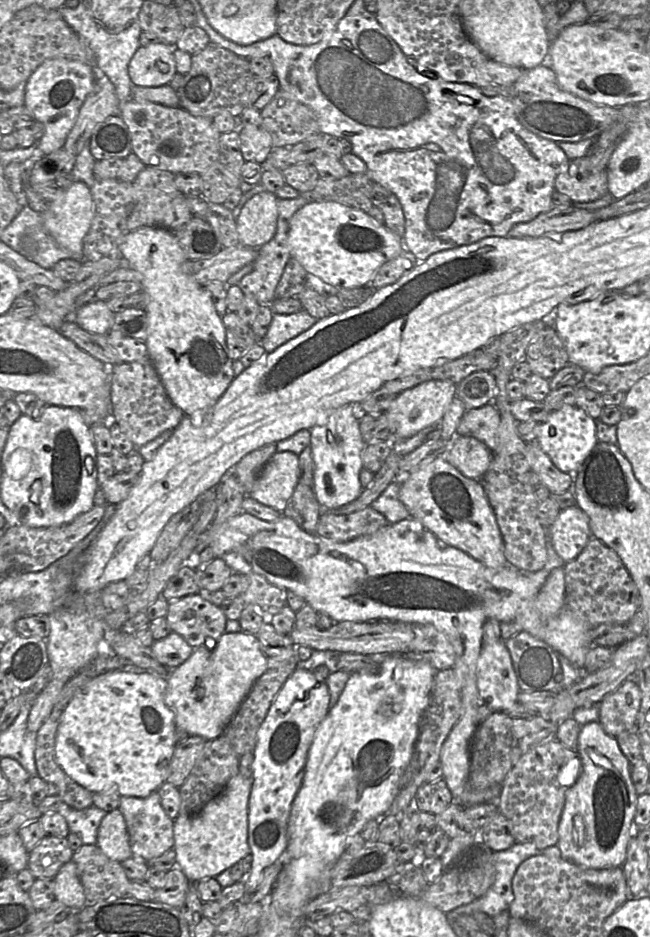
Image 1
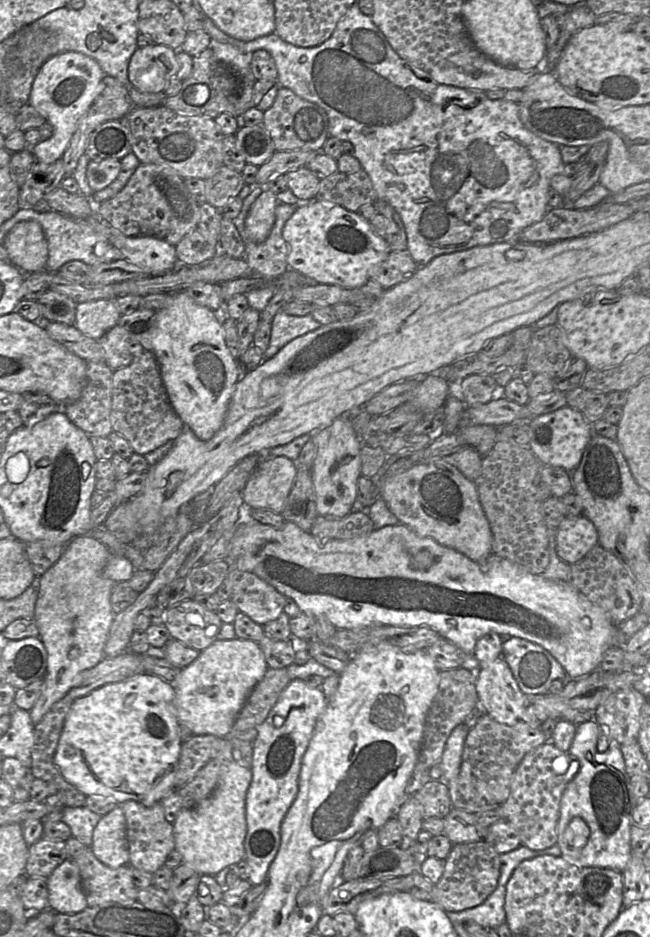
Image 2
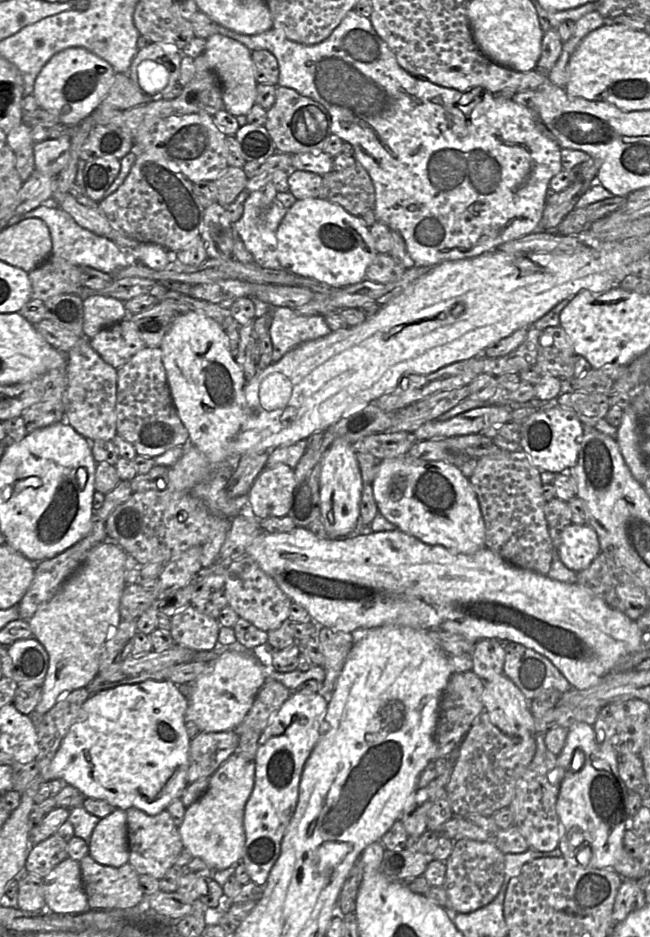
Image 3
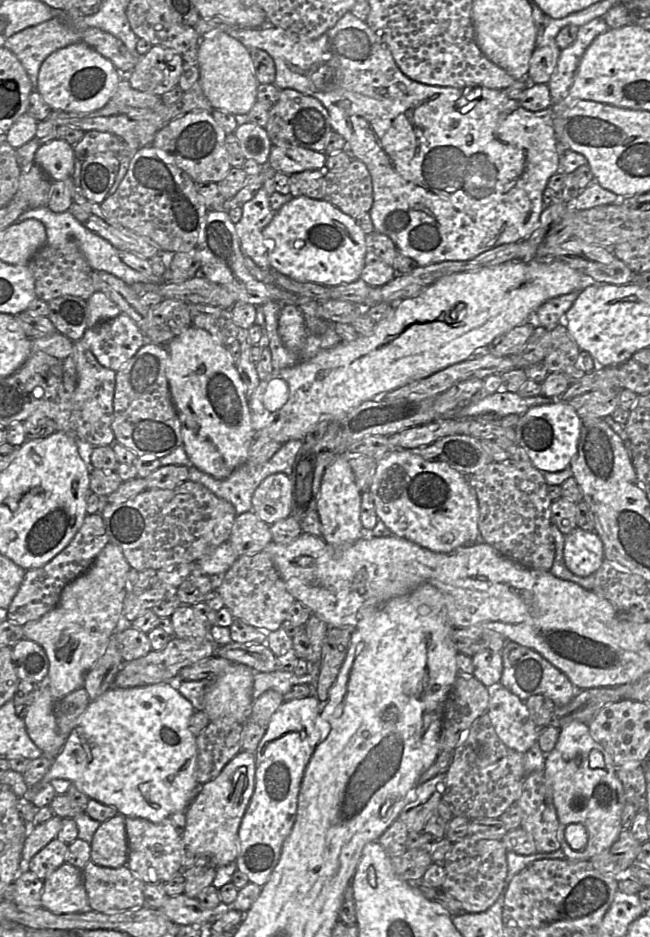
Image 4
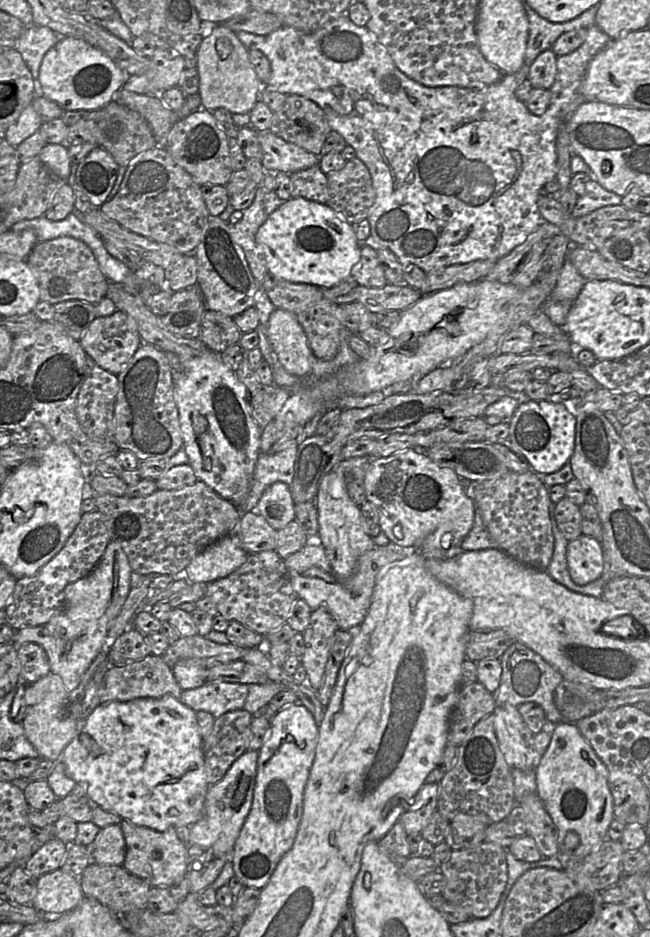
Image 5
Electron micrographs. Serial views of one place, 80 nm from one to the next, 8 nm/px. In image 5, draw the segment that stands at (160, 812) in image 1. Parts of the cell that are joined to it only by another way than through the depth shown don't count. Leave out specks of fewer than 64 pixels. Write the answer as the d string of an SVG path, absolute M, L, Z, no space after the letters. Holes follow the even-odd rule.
M122 819L120 823L126 845L123 868L146 881L151 887L170 887L188 873L187 846L179 840L175 827L157 831Z

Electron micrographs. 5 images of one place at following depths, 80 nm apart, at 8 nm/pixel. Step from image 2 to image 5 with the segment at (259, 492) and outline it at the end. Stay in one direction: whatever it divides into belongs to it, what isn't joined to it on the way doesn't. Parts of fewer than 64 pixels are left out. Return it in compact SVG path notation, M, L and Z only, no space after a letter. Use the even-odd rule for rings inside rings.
M279 481L270 485L252 512L262 516L277 531L283 529L296 518L290 486Z

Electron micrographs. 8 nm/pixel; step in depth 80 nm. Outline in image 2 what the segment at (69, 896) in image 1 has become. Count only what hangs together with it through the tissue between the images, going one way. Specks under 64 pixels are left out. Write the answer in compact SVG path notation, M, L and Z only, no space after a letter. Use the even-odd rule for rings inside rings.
M67 858L47 878L49 908L56 914L76 914L88 907L75 859Z

